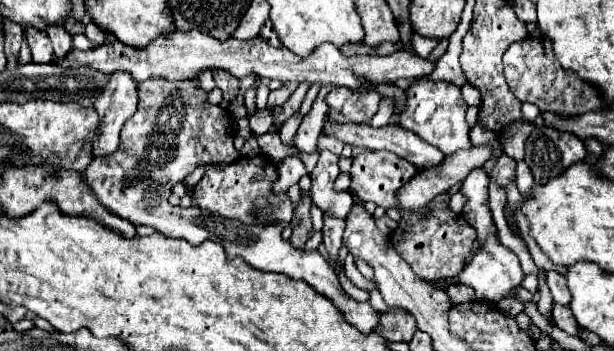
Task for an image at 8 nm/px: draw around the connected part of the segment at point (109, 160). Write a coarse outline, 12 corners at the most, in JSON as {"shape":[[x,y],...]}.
{"shape":[[193,78],[139,84],[121,146],[85,184],[113,214],[305,280],[363,334],[379,314],[281,226],[167,202],[231,164],[233,120]]}

